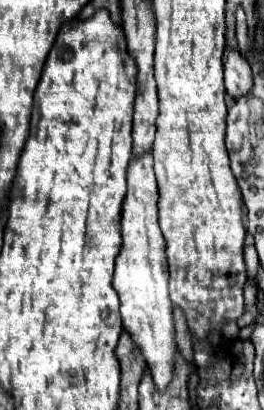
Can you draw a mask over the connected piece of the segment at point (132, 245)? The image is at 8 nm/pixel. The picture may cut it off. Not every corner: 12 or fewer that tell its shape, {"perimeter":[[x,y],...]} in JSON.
{"perimeter":[[153,156],[133,158],[113,286],[159,390],[177,352]]}

